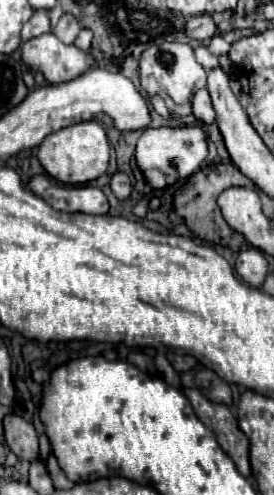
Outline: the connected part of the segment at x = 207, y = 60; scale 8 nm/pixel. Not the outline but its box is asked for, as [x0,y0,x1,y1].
[194,46,218,70]

